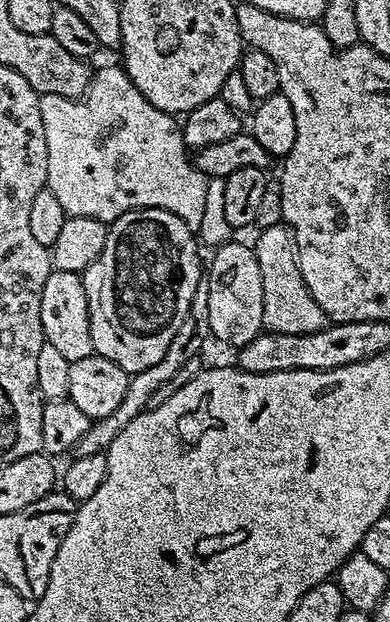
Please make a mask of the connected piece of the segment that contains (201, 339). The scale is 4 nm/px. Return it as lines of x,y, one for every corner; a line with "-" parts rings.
201,280
194,292
194,300
190,300
190,312
186,312
186,320
182,320
178,332
174,332
174,340
170,340
170,348
166,348
166,356
162,356
162,360
158,360
158,364
129,377
126,396
122,396
118,408
114,408
114,412
110,412
110,416
102,416
92,421
90,428
86,428
82,440
78,440
74,451
75,457
81,458
105,453
110,448
110,444
114,444
118,432
122,432
122,428
126,428
126,424
130,424
130,420
134,420
134,416
149,409
154,392
162,384
166,384
166,380
171,380
182,369
182,364
186,364
186,360
200,358
203,355
204,345
210,342
211,332
208,283

